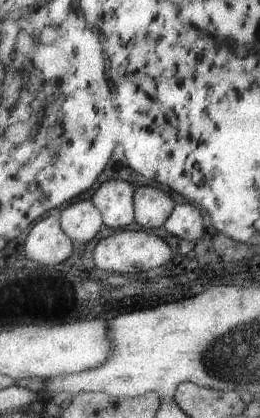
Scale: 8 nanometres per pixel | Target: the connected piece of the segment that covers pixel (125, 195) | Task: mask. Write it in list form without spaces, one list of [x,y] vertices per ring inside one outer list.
[[[108,181],[92,196],[91,200],[112,230],[121,230],[135,222],[134,192],[134,187],[128,181]]]

